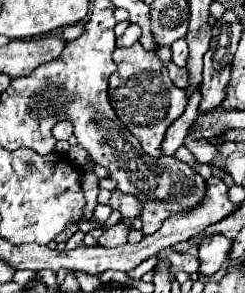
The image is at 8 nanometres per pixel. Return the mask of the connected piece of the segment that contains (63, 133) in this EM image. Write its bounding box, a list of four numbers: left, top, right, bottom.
[53,120,73,140]

